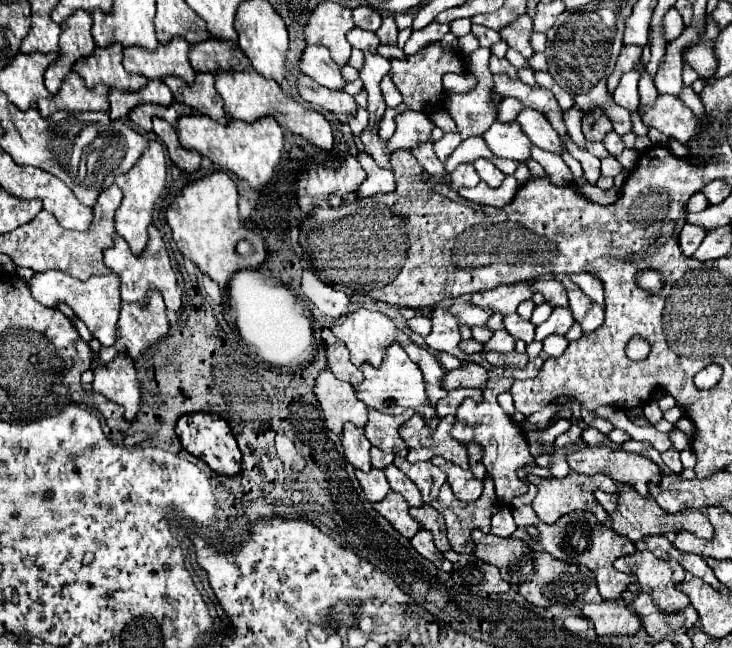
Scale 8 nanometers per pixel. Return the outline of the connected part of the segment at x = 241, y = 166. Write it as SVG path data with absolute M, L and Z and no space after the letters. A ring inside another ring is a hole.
M191 114L183 116L177 126L181 146L207 156L221 170L245 178L253 188L265 186L273 178L273 170L281 160L283 128L273 120L273 116L263 116L253 124L233 120L223 126L205 114Z

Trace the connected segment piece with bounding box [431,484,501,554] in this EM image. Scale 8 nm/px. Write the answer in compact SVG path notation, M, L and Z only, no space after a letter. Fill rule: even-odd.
M449 484L441 486L439 498L433 500L431 506L443 514L445 524L447 524L449 544L457 554L473 554L475 542L471 538L471 532L477 528L483 534L487 534L491 516L501 508L499 500L491 508L485 506L485 502L481 498L477 498L475 502L469 502L469 504L461 502L453 496Z

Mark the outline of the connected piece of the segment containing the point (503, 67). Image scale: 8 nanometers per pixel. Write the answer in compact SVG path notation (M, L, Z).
M491 54L491 72L493 74L509 74L509 76L513 76L513 78L517 78L517 70L509 64L509 60L507 58L497 58L495 54Z

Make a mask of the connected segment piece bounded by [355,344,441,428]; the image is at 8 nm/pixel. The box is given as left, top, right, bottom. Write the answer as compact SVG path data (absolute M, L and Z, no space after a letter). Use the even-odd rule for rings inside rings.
M393 344L387 348L387 354L385 354L385 360L381 362L379 368L373 368L371 364L361 364L359 366L361 372L363 372L363 384L357 386L355 394L357 398L361 398L361 402L367 406L367 408L375 408L379 412L385 412L385 414L401 414L403 410L407 408L413 408L417 414L423 416L425 424L429 428L437 426L437 422L441 418L437 418L437 412L433 406L429 406L429 400L427 400L427 394L425 394L425 380L423 380L423 374L419 370L419 366L415 362L409 360L409 356L405 354L405 350L399 346L399 344Z

